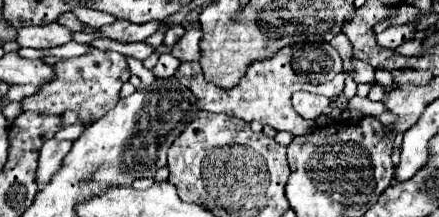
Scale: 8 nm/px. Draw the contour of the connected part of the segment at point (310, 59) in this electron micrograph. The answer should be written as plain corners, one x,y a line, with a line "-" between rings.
302,43
302,45
288,45
280,49
268,61
256,61
250,65
246,75
242,77
240,85
234,89
220,89
212,83
204,81
202,69
198,61
182,63
174,75
184,87
188,87
202,111
210,113
226,113
244,119
246,123
260,121
262,125
270,125
276,131
288,131
292,135
305,135
317,127
314,120
305,120
290,110
290,97
296,91
310,91
324,97
338,97
344,91
344,73
342,73
342,59
330,43

